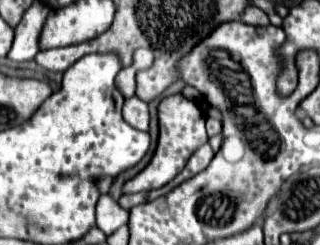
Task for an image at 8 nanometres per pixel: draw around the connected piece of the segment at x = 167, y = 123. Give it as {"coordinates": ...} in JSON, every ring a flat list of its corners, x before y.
{"coordinates":[[170,95,170,97,164,97,160,101,160,105,158,105,158,127,160,127,158,145,156,145,156,151,152,155,152,161,136,177,128,179,122,185,122,191,126,191,126,193,152,191,156,187,166,185,186,167,192,153,208,141,208,135,204,129,204,115,202,115,200,107,194,101,184,99,182,95]]}

